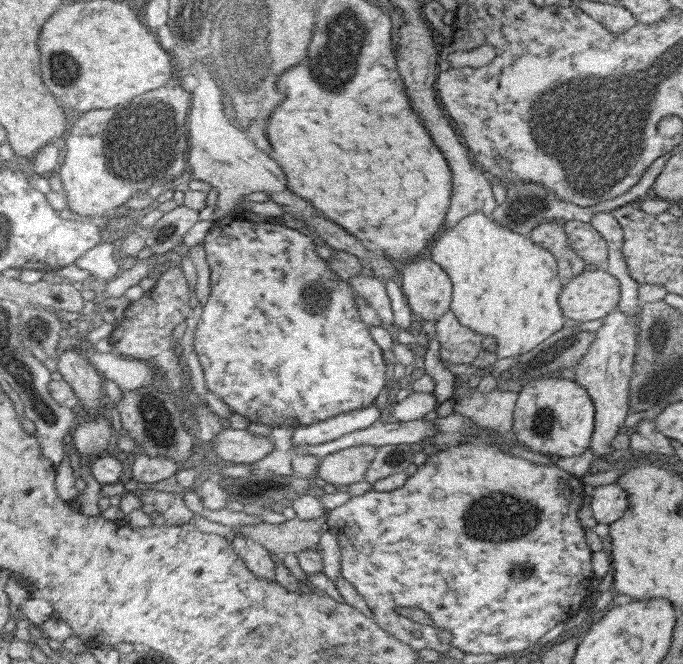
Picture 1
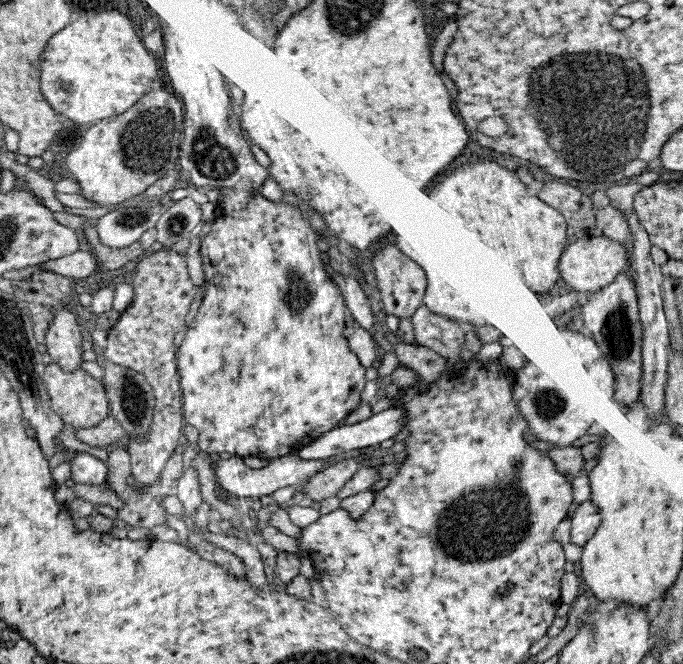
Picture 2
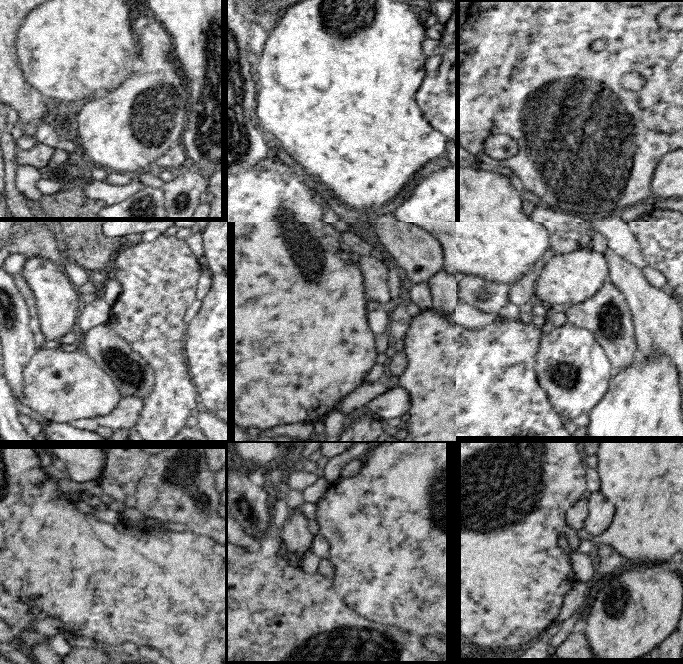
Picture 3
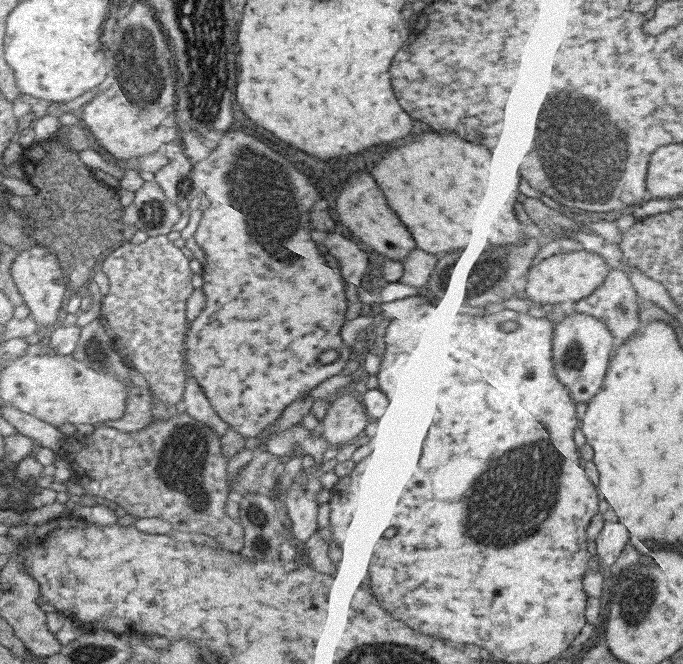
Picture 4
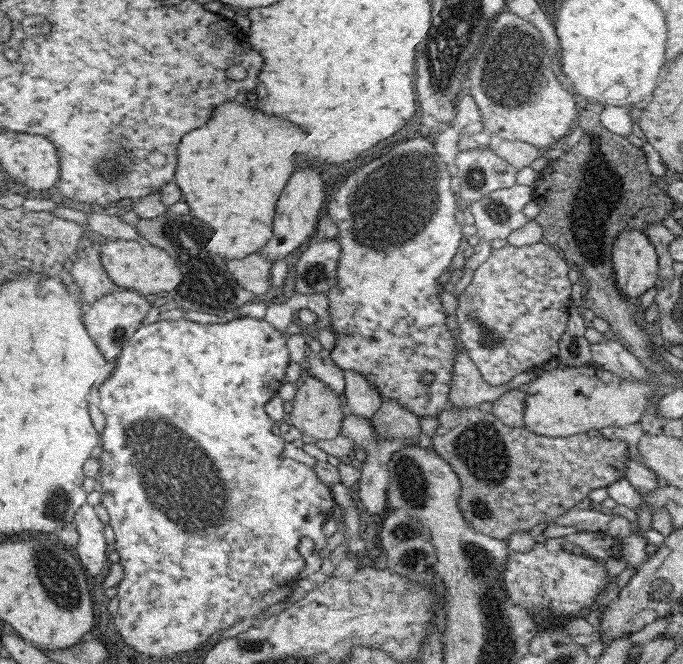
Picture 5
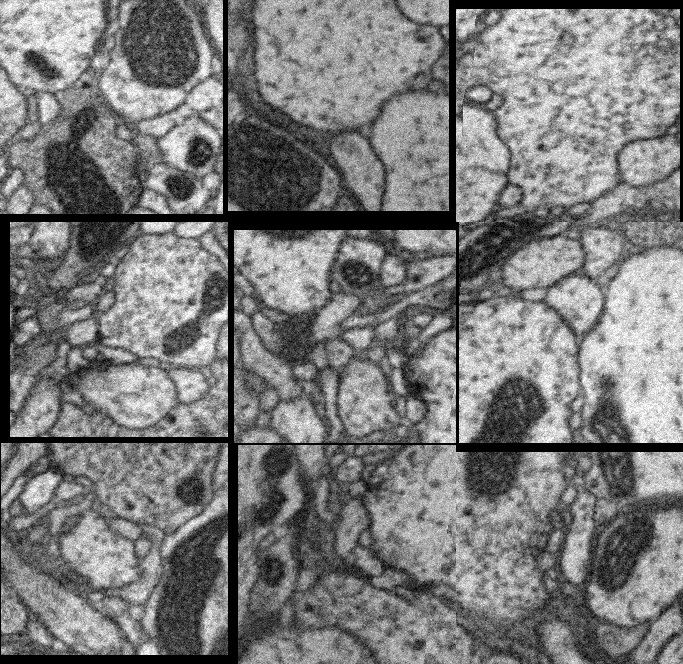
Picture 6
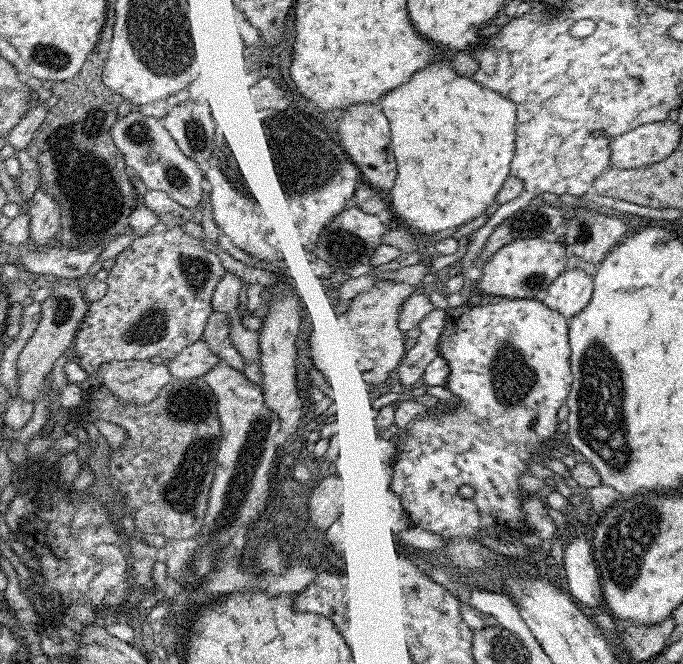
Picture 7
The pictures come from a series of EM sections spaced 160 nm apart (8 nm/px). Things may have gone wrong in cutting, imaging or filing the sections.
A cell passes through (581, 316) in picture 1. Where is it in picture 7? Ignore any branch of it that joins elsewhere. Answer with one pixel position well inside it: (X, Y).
(522, 268)

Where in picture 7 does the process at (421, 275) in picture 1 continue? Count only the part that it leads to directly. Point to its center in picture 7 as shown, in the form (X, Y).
(363, 132)

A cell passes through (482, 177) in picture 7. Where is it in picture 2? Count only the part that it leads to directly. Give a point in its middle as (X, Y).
(503, 233)

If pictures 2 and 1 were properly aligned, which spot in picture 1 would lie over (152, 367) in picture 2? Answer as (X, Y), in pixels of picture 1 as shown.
(160, 352)

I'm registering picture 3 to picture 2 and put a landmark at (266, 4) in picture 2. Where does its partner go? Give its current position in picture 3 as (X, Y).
(259, 29)

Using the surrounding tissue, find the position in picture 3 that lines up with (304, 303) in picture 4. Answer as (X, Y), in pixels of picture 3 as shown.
(322, 300)

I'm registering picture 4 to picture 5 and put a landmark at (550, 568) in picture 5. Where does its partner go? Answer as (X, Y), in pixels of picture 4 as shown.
(119, 562)

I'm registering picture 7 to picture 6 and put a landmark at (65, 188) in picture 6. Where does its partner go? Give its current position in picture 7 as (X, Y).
(67, 195)

